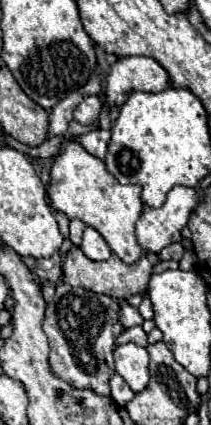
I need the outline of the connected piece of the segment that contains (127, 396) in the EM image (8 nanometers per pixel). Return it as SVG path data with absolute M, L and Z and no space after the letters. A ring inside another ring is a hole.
M117 373L111 375L109 385L111 385L111 397L113 397L113 401L115 401L119 407L125 407L125 405L135 397L135 393L131 391L131 387L129 387L129 385L123 381L123 377L117 375Z

